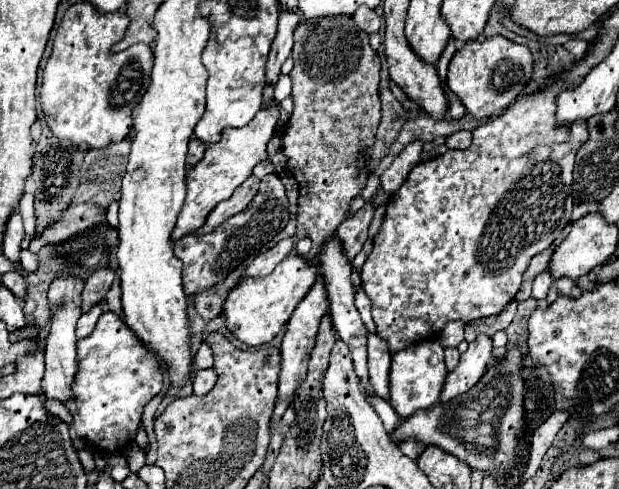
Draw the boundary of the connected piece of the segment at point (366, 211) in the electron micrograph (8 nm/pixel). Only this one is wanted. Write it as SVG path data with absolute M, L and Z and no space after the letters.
M366 203L360 211L354 213L354 217L346 219L346 221L338 227L336 237L340 239L342 249L344 249L344 253L346 253L350 265L352 265L354 257L360 253L362 245L364 245L366 239L368 239L368 227L370 227L370 223L372 223L372 215L374 215L374 207L372 207L372 203Z

